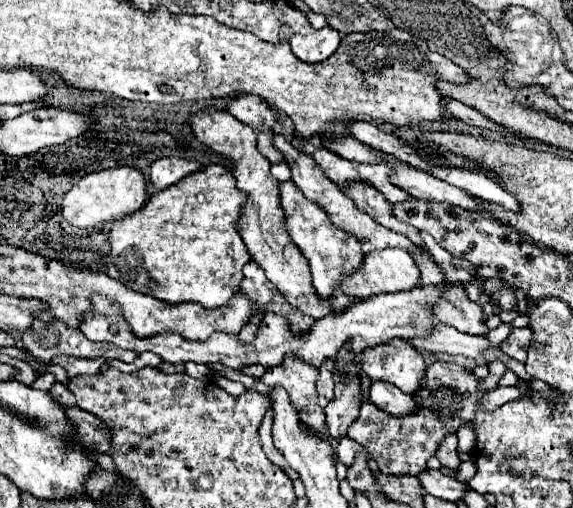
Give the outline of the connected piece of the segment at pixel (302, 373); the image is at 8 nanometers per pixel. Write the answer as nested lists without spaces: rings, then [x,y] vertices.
[[[287,356],[283,364],[269,368],[259,382],[267,386],[283,386],[289,392],[291,404],[297,410],[301,422],[305,422],[313,432],[321,434],[325,428],[325,414],[323,408],[317,404],[317,368],[295,358]]]

